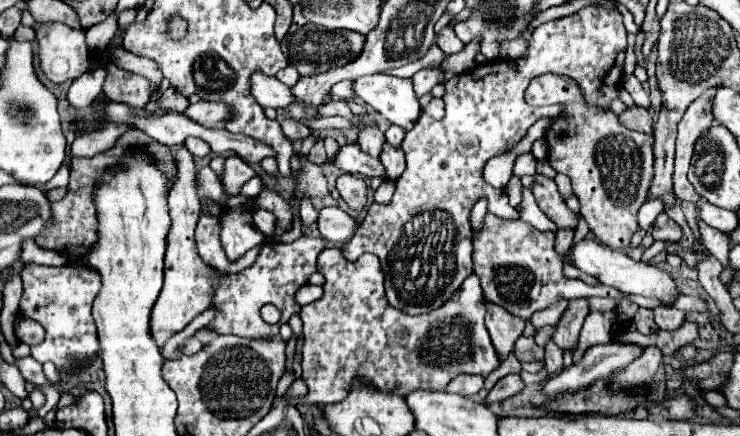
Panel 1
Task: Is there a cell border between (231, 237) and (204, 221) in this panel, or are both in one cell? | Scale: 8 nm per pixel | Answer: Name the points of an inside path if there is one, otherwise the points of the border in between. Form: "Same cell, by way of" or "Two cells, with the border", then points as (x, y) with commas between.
Two cells, with the border (219, 218), (221, 223), (221, 244), (226, 257), (228, 257), (228, 261), (238, 261), (249, 250), (265, 242)

